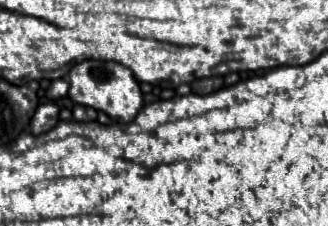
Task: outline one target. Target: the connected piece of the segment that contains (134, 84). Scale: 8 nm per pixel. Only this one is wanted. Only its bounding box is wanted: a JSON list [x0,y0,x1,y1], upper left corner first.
[66,61,142,125]

